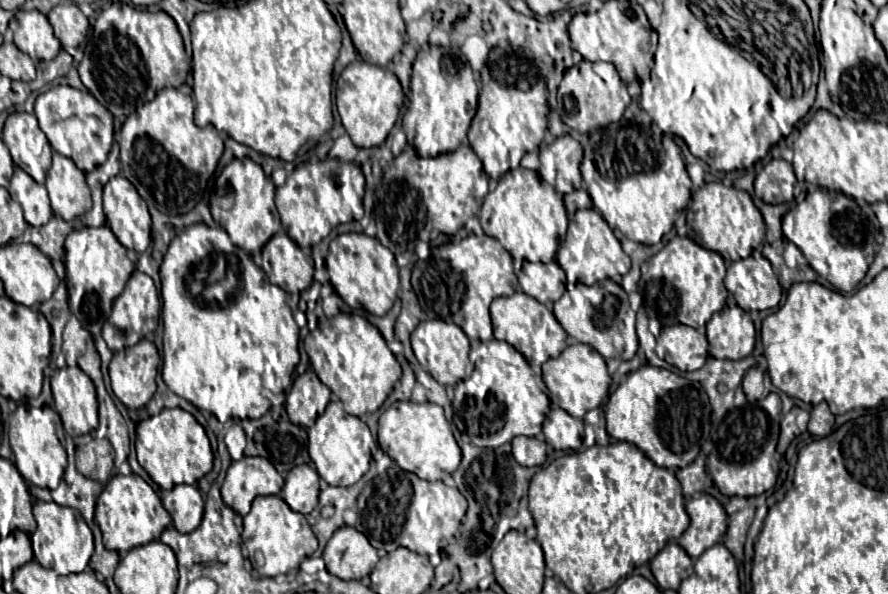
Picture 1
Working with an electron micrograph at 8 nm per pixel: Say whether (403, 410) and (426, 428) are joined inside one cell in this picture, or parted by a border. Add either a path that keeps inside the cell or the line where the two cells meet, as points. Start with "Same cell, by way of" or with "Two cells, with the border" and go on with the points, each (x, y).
Same cell, by way of (411, 423)

